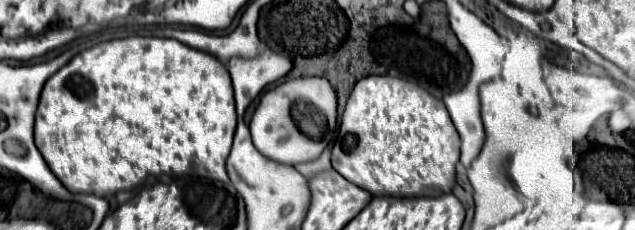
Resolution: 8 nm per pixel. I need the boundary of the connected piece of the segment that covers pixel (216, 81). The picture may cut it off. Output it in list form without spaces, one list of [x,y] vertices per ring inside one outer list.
[[[130,36],[102,42],[76,54],[48,78],[36,112],[34,138],[46,164],[70,192],[112,196],[120,190],[136,188],[146,176],[162,174],[194,174],[228,182],[224,164],[230,154],[234,130],[232,82],[218,58],[172,38]]]

